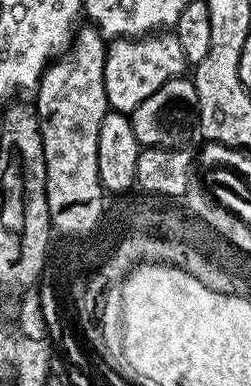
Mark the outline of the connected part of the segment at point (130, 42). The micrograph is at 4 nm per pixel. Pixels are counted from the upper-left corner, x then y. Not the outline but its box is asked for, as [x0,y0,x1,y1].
[103,33,187,113]

